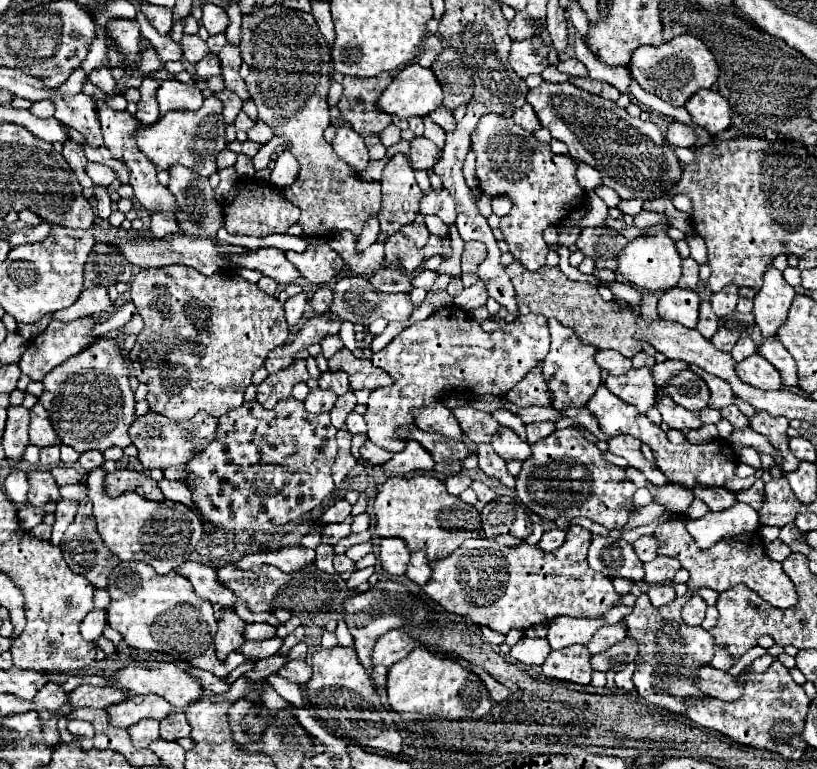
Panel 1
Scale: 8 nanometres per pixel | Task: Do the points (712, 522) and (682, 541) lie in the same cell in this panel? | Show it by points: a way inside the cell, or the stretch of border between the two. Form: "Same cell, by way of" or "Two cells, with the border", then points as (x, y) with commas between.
Two cells, with the border (686, 519), (685, 527), (692, 535), (692, 538), (696, 540), (696, 544), (703, 549), (709, 548)

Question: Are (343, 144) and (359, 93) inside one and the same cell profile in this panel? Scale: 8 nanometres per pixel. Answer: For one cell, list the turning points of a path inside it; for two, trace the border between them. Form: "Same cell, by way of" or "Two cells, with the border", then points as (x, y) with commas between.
Two cells, with the border (345, 125), (350, 126), (354, 132), (364, 137), (364, 142), (371, 159)

